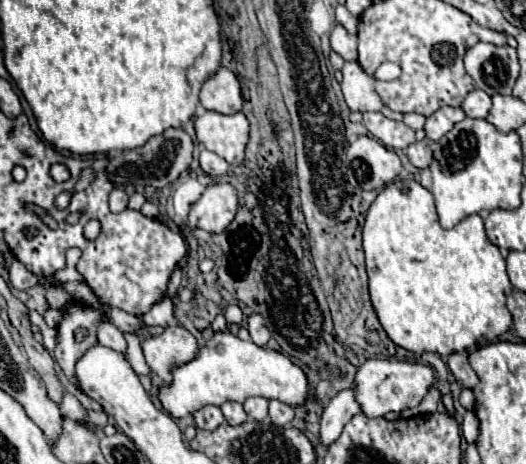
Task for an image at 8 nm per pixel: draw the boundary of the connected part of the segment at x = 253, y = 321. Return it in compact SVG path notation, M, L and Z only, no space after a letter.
M254 312L248 318L248 330L250 330L252 342L258 346L266 346L266 342L270 340L270 330L266 328L266 322L262 320L262 316L258 316L258 312Z

